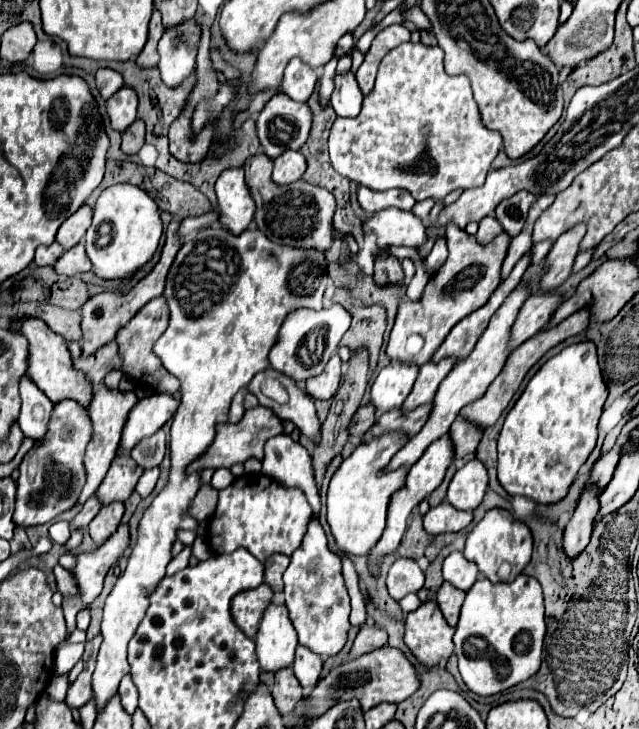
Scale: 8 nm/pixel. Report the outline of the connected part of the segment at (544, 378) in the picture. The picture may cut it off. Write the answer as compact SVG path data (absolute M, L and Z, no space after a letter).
M591 341L575 343L565 347L559 355L551 357L527 383L527 389L517 399L513 409L507 413L499 441L497 441L497 479L509 495L523 495L541 505L553 505L561 501L579 467L587 461L597 443L597 423L601 417L603 403L607 399L607 385L601 377L597 363L597 349Z

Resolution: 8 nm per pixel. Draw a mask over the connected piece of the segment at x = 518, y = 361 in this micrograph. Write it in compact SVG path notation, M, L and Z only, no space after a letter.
M587 305L585 309L573 313L573 315L567 317L565 321L561 321L559 325L555 325L555 327L551 327L551 329L545 329L545 331L537 333L535 337L527 339L523 345L519 345L519 347L511 353L511 357L507 359L507 365L501 369L501 373L499 373L499 375L493 379L493 383L487 387L485 395L479 397L477 401L473 401L471 405L467 405L467 407L461 409L461 417L469 419L469 421L473 421L473 423L479 423L481 427L489 427L489 425L493 425L493 423L501 417L503 409L509 405L509 401L513 399L513 395L519 391L519 385L523 383L523 379L525 379L525 375L529 373L529 369L531 369L531 367L533 367L533 365L535 365L535 363L537 363L537 361L539 361L551 347L559 345L559 343L565 341L567 337L585 333L585 331L589 329L589 317L591 317L591 313L589 313L589 305Z

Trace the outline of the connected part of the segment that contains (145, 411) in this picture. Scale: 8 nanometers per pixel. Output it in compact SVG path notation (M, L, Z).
M155 393L137 401L123 427L119 453L131 451L143 437L149 437L155 431L159 431L173 417L177 407L179 401L169 393Z

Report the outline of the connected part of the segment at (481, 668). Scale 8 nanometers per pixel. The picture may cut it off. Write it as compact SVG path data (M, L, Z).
M519 575L513 583L497 585L487 579L475 581L465 595L453 637L463 683L471 693L491 697L527 681L539 671L543 639L543 591L537 579Z

